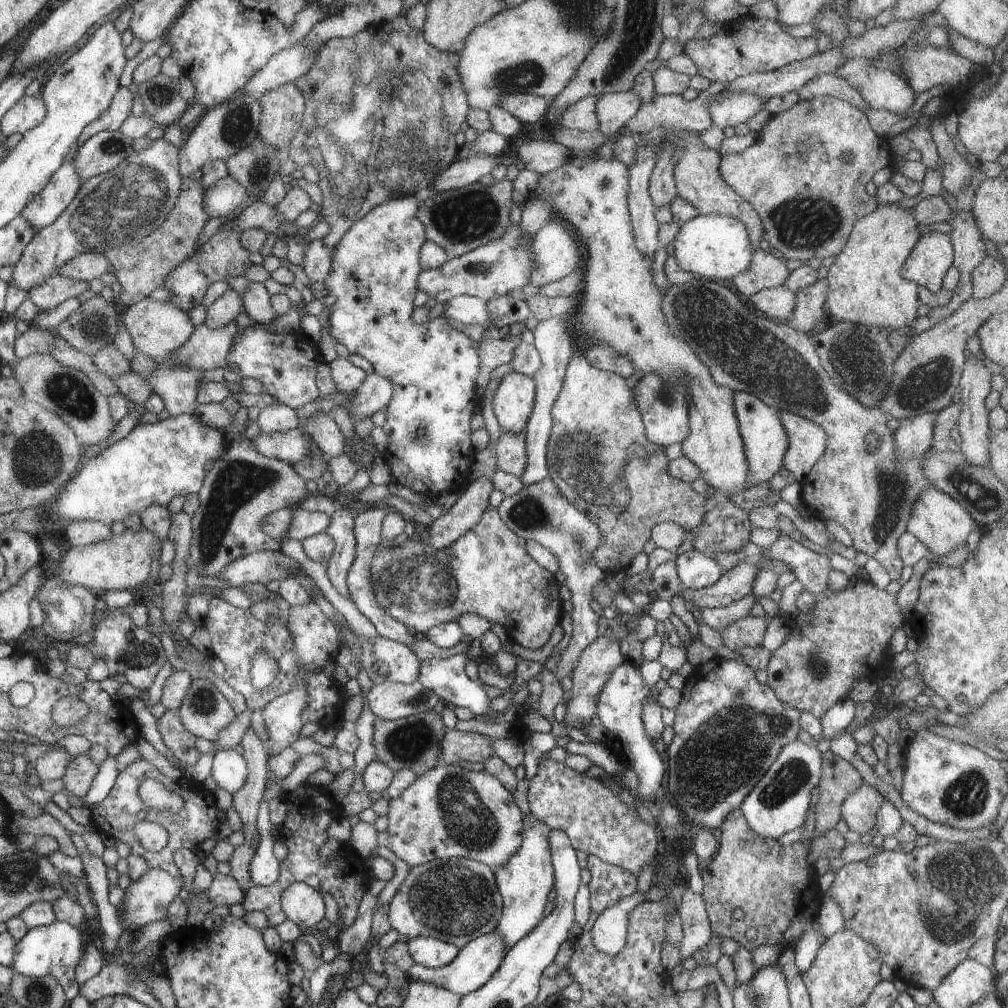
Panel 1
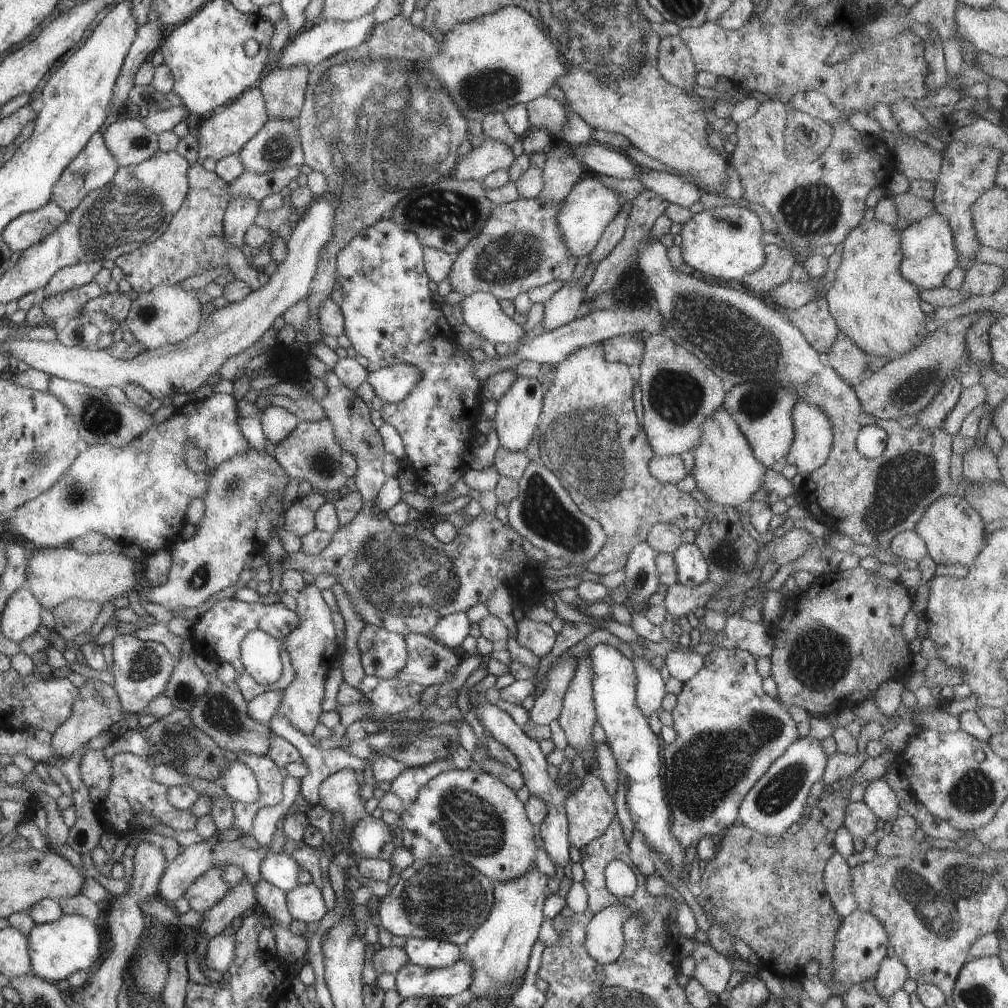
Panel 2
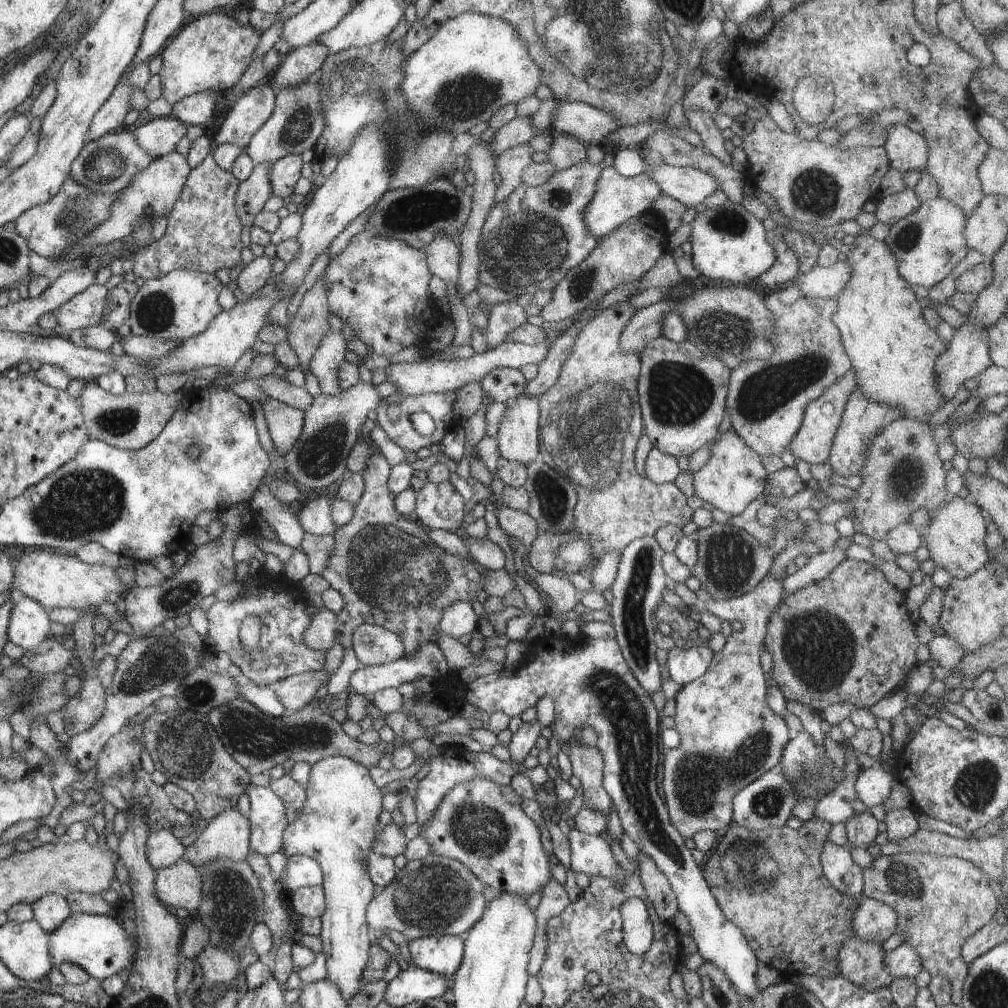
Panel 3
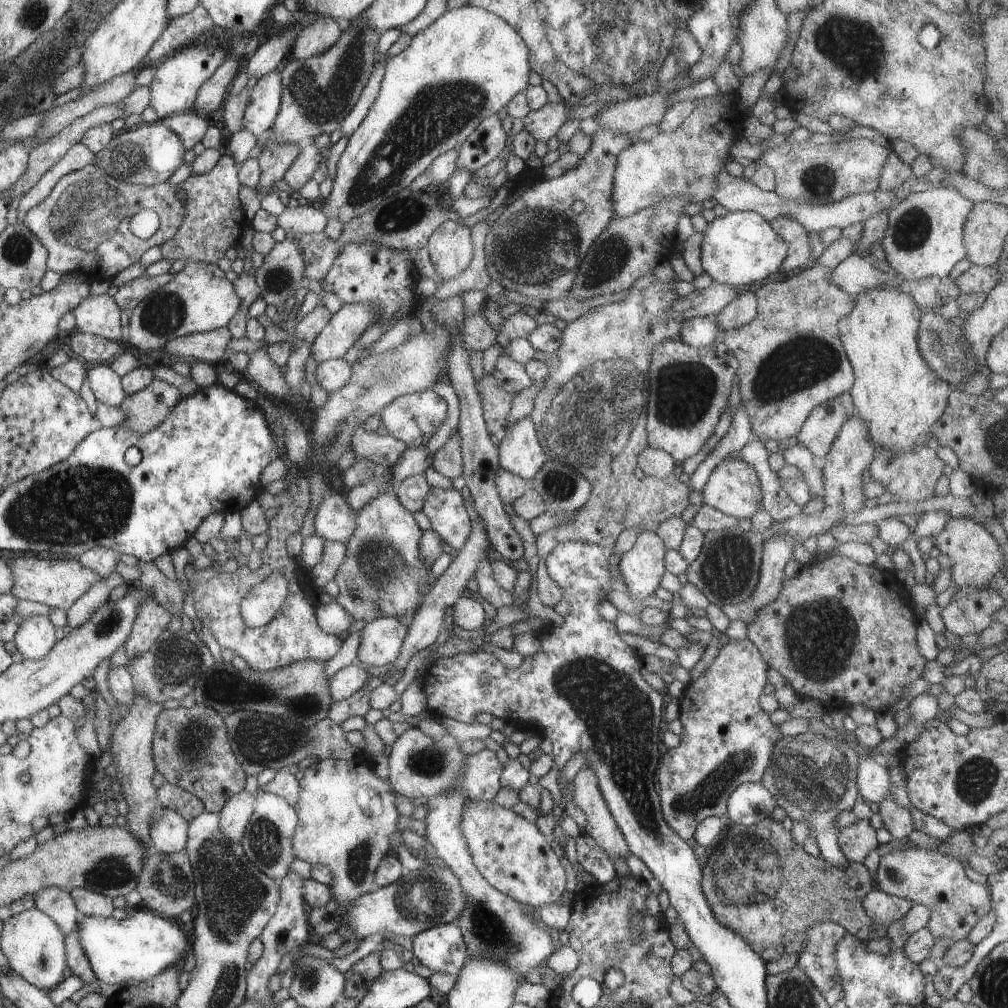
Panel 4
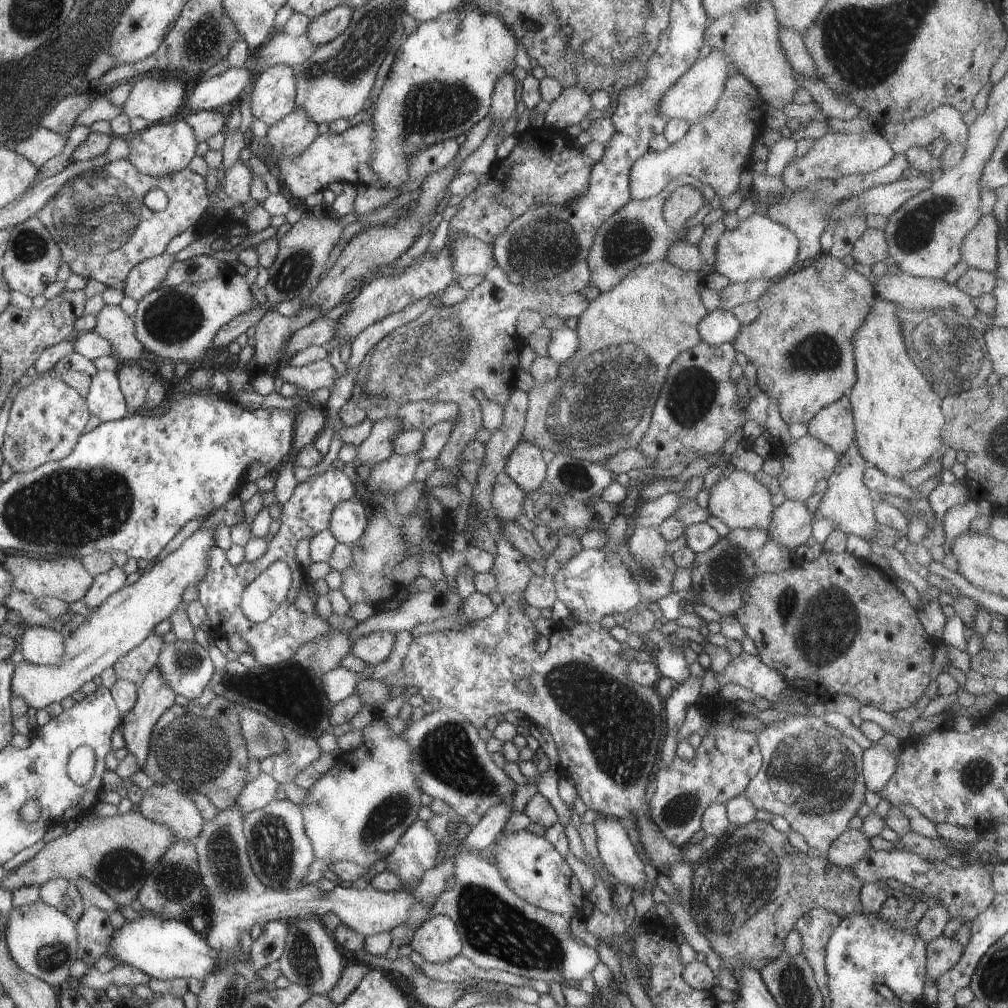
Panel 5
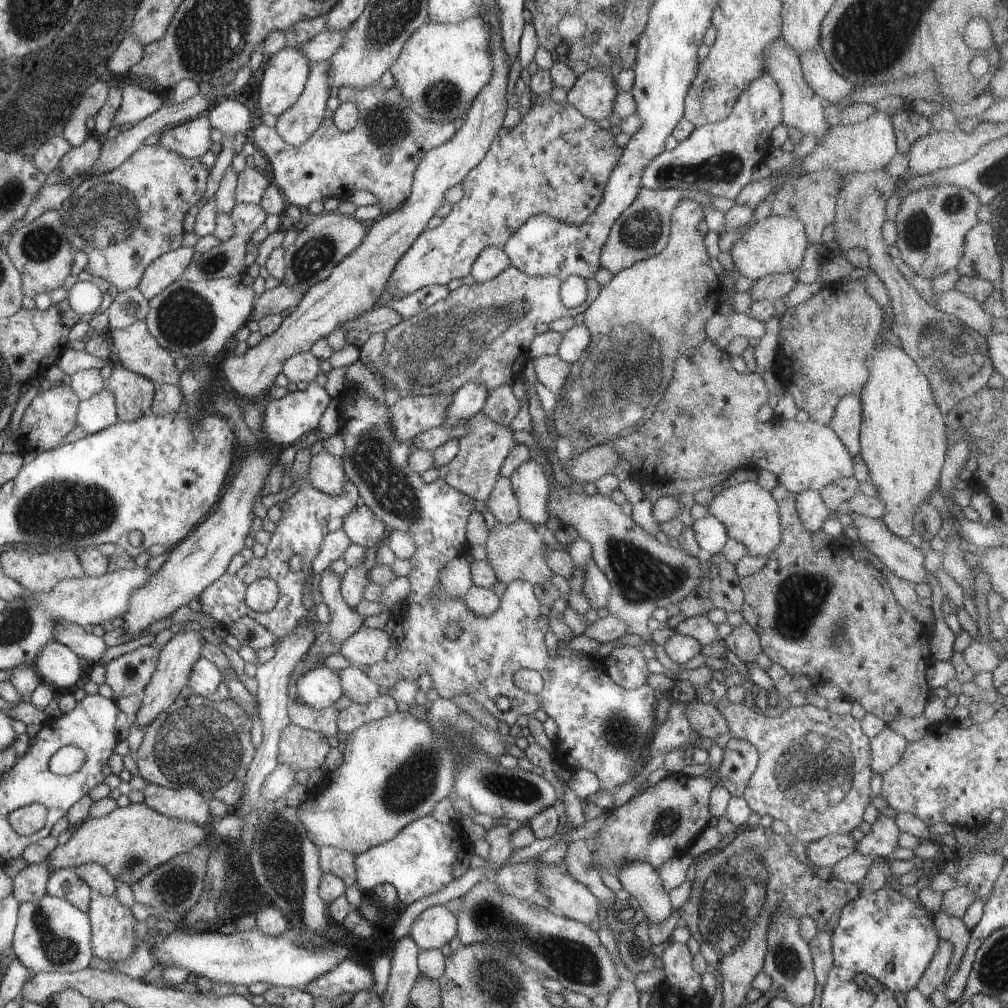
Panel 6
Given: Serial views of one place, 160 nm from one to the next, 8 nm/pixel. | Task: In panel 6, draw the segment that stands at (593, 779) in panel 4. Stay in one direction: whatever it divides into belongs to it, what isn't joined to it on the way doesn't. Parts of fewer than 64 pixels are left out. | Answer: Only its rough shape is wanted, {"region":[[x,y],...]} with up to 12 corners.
{"region":[[628,861],[617,874],[650,923],[673,912],[669,892],[646,861]]}

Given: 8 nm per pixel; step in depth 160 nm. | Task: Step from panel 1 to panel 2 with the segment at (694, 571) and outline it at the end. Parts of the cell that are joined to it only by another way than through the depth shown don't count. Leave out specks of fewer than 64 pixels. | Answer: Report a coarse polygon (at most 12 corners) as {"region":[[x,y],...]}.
{"region":[[695,544],[672,554],[677,583],[696,587],[708,580],[708,566]]}

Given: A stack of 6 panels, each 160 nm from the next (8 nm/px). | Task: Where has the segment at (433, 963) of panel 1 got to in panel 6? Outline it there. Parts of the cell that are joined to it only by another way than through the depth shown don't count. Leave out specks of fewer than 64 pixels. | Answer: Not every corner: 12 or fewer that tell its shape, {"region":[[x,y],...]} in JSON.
{"region":[[447,905],[411,919],[409,933],[422,951],[442,948],[457,935]]}

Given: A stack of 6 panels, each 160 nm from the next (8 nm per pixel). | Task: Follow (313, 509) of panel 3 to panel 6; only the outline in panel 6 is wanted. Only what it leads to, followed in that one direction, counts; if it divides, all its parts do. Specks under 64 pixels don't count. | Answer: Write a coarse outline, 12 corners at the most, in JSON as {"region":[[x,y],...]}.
{"region":[[368,508],[343,518],[342,530],[369,549],[386,541],[386,525]]}

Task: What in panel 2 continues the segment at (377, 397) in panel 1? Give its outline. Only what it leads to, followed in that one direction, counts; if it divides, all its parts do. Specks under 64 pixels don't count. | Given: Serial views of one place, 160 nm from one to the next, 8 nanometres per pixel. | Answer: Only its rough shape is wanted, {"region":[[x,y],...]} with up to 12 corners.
{"region":[[400,363],[369,372],[382,402],[397,403],[422,377],[416,365]]}

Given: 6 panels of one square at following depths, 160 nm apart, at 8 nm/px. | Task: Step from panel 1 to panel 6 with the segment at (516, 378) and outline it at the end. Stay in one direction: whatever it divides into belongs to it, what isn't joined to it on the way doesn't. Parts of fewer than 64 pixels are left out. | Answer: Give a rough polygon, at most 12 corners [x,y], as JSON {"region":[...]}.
{"region":[[530,458],[509,476],[521,518],[547,522],[549,479]]}

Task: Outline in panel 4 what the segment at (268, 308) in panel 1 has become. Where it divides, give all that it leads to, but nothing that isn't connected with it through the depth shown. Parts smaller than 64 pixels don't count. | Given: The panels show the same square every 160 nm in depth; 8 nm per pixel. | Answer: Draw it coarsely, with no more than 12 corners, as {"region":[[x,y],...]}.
{"region":[[222,154],[179,185],[184,222],[162,258],[216,265],[252,226]]}

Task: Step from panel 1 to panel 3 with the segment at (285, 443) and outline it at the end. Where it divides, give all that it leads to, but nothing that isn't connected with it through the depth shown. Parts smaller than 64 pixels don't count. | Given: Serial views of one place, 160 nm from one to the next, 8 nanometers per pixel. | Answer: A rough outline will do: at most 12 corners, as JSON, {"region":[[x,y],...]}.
{"region":[[361,382],[313,396],[285,470],[311,494],[342,478],[381,400]]}

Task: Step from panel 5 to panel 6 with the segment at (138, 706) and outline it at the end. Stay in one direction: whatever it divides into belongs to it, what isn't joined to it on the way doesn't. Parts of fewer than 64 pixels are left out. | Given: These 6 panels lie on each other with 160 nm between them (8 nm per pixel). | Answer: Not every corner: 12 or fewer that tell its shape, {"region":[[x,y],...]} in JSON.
{"region":[[197,631],[174,635],[131,719],[146,729],[189,684],[204,642]]}

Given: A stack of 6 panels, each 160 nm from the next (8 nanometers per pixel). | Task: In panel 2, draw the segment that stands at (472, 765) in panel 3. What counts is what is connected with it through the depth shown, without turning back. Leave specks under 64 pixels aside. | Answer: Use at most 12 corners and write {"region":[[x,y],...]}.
{"region":[[452,760],[408,767],[390,791],[412,803],[428,782],[452,767]]}

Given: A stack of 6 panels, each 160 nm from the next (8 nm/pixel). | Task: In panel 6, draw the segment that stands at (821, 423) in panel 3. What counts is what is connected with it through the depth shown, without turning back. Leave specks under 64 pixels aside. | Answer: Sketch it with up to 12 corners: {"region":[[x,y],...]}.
{"region":[[847,394],[827,424],[853,458],[859,454],[862,401]]}

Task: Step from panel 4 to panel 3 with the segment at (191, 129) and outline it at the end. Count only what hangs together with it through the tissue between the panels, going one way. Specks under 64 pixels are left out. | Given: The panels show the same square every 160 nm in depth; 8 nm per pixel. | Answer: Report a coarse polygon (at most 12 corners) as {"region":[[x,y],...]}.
{"region":[[172,116],[129,127],[154,157],[175,150],[189,127]]}

